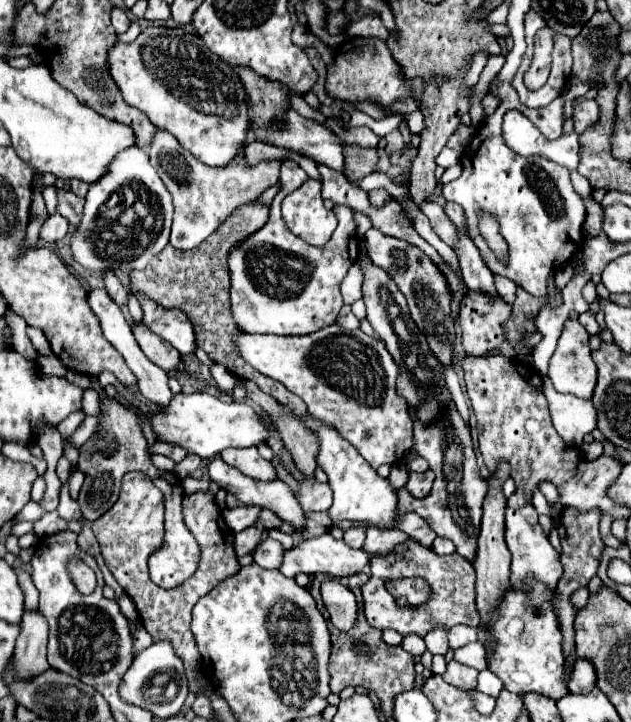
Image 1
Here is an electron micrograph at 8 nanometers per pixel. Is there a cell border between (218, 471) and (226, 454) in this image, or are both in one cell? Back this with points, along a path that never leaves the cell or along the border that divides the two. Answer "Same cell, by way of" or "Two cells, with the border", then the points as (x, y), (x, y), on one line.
Two cells, with the border (219, 456), (221, 456), (221, 459), (226, 464), (232, 465), (234, 468), (239, 469), (241, 473), (245, 473), (246, 476), (258, 480)

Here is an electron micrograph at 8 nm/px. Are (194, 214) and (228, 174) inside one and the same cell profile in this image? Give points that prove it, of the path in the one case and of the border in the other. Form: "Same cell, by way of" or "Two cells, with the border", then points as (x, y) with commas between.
Same cell, by way of (209, 196)

